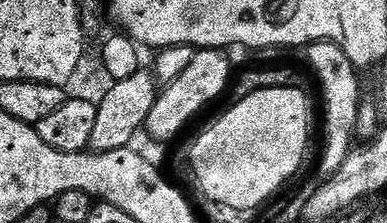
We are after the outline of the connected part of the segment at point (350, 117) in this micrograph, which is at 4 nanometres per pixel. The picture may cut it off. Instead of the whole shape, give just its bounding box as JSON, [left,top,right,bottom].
[304,39,364,177]

